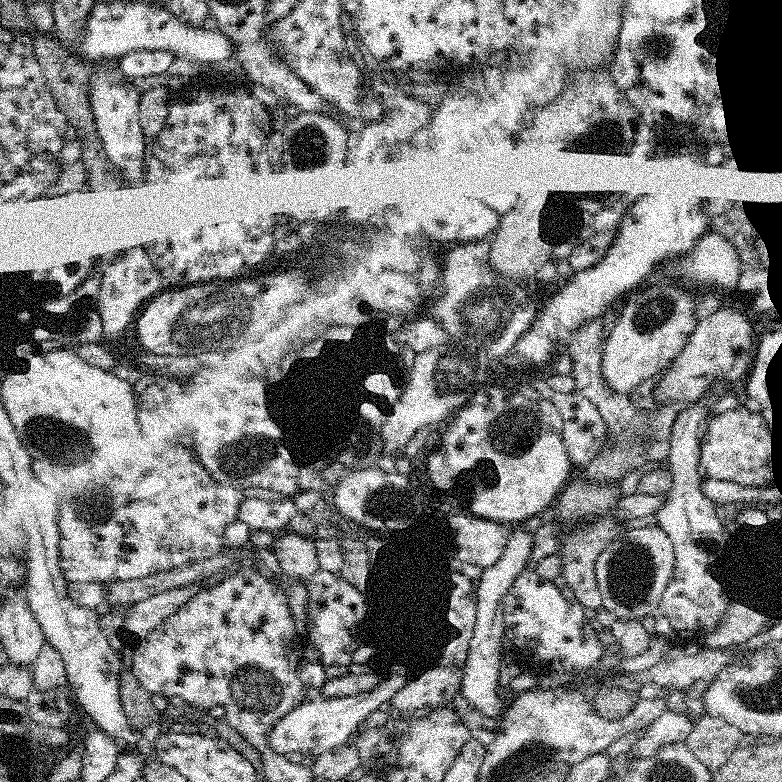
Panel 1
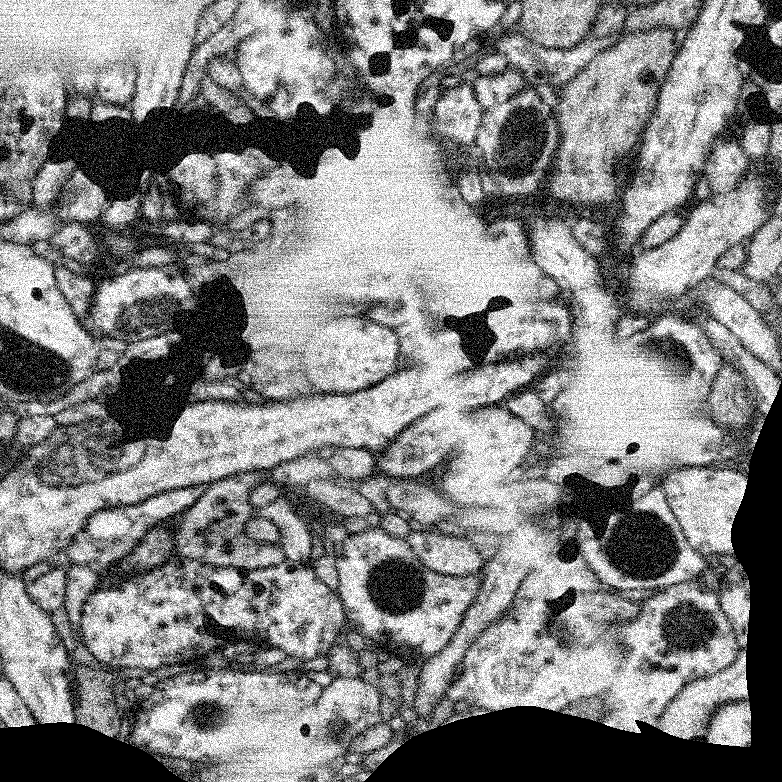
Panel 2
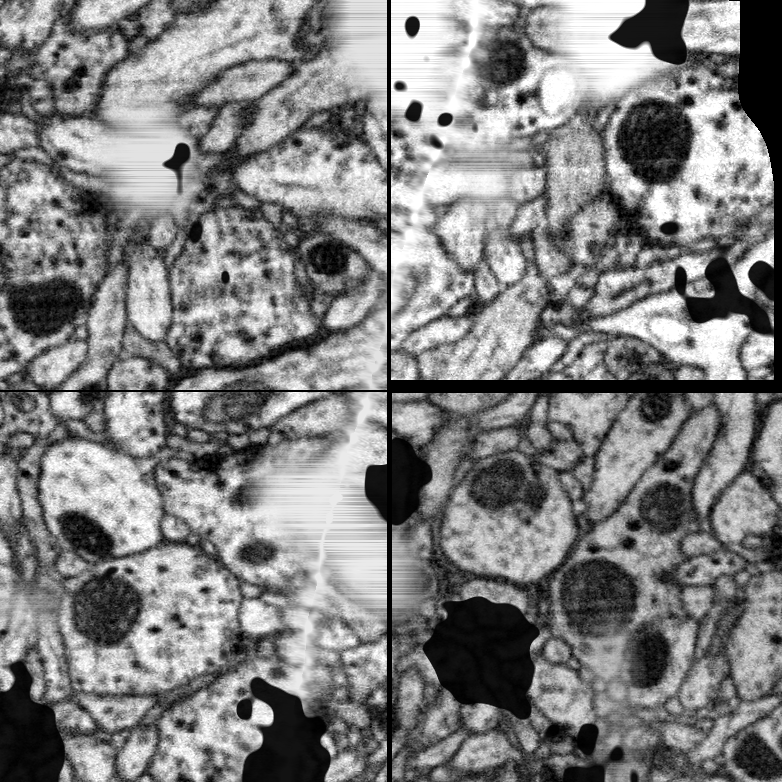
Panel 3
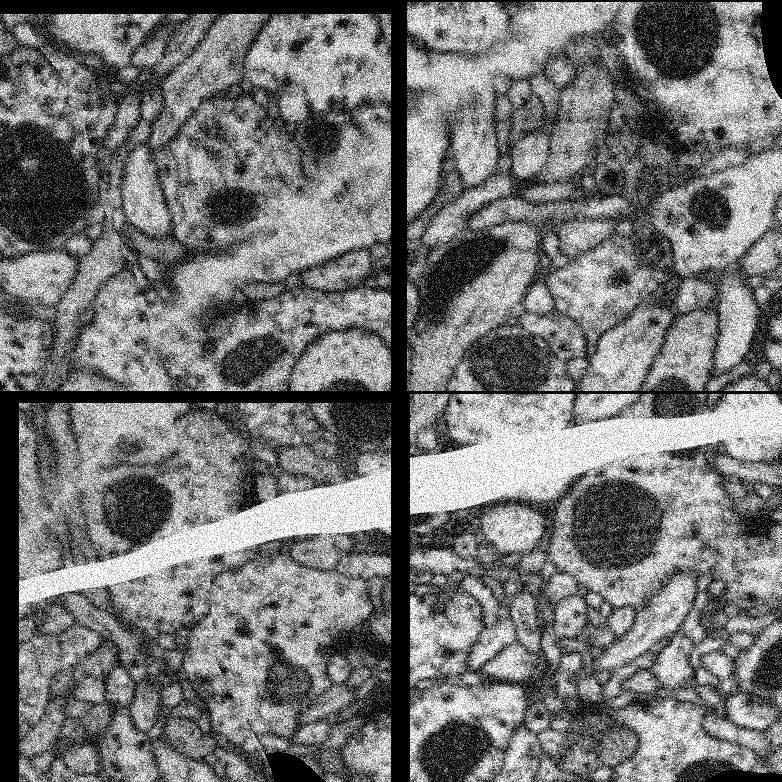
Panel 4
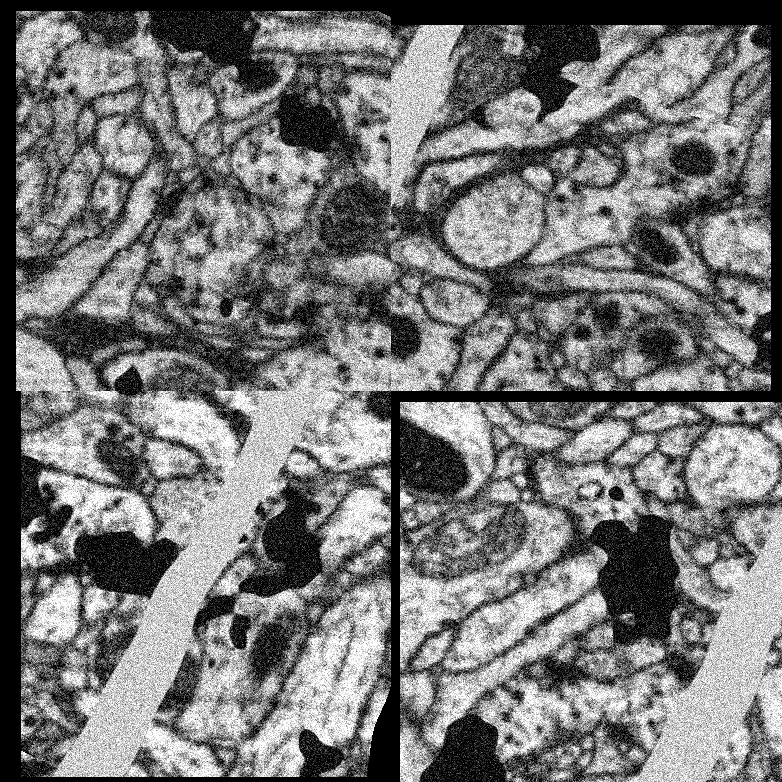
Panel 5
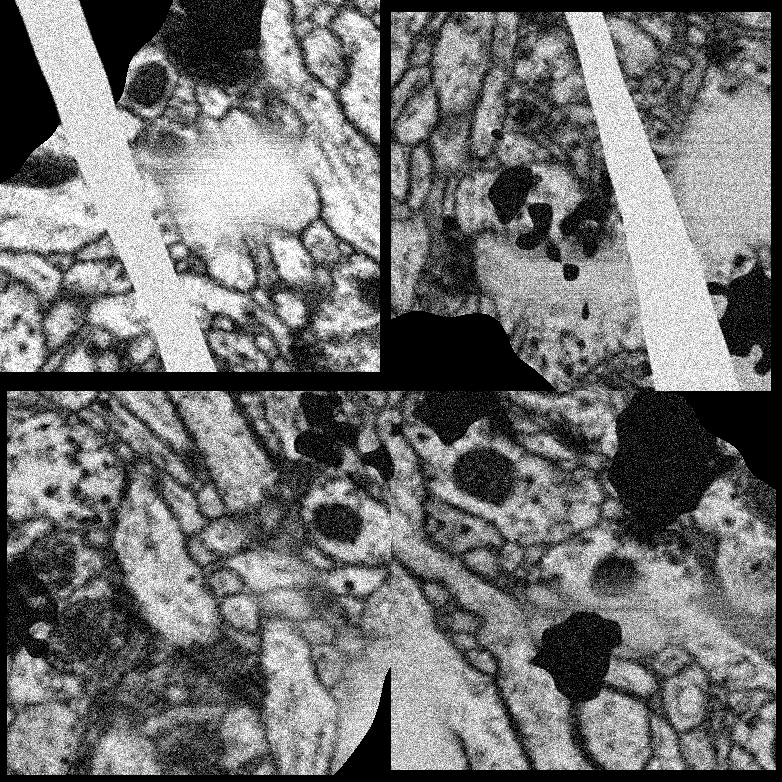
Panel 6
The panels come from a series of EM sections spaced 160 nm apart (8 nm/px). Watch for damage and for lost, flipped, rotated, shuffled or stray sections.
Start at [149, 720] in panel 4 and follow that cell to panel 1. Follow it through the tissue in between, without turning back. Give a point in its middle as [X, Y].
[150, 613]

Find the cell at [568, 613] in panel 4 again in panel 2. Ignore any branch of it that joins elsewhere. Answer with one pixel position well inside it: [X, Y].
[524, 666]

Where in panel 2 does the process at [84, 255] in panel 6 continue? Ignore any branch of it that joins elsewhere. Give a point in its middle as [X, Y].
[78, 290]

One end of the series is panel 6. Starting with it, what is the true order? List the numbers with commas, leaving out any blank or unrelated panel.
6, 2, 5, 1, 3, 4

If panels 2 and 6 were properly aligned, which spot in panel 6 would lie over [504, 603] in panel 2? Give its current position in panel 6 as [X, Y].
[709, 631]

